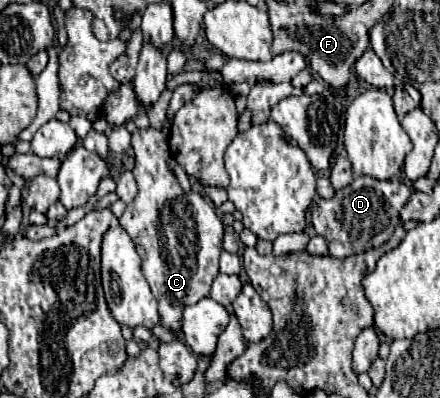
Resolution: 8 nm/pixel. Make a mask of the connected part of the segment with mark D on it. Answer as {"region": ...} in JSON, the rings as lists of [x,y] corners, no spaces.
{"region":[[[357,176],[349,186],[335,192],[329,200],[315,200],[311,204],[311,222],[319,236],[327,240],[329,254],[333,258],[347,258],[363,254],[367,248],[379,248],[385,244],[395,228],[401,224],[401,210],[411,198],[411,190],[401,180],[375,180],[369,176]]]}

